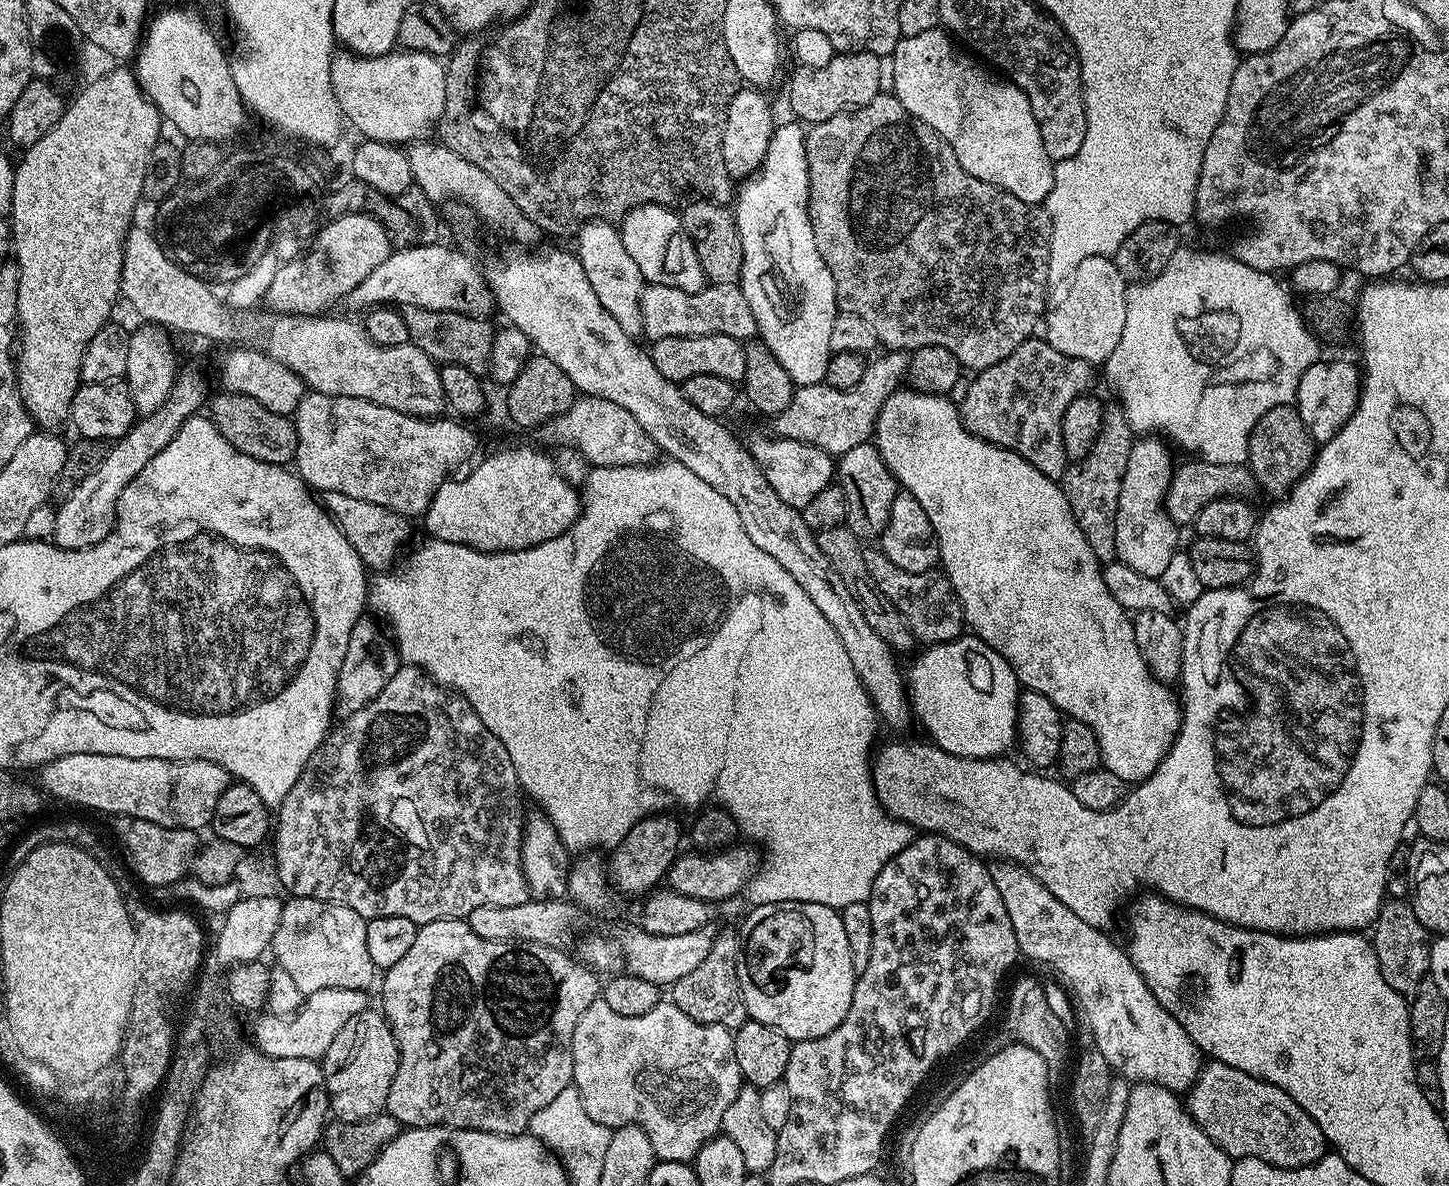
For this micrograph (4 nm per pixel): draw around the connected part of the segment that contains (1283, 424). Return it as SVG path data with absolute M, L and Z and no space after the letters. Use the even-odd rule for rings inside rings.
M1292 404L1274 406L1272 410L1258 419L1249 434L1249 452L1247 467L1252 470L1252 477L1256 479L1261 489L1280 498L1292 491L1292 488L1303 478L1316 460L1318 445L1312 435L1306 430L1302 418Z

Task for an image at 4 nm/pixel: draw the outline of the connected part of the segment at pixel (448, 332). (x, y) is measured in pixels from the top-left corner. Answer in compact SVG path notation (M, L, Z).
M412 305L405 307L403 314L406 318L406 330L410 343L418 346L431 360L440 364L466 366L466 370L477 374L489 371L490 350L496 337L491 319L442 310L422 309Z

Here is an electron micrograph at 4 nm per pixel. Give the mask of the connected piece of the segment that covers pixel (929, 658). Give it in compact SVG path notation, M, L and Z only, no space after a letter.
M971 634L945 644L925 647L920 651L924 652L917 651L911 657L912 665L906 668L906 687L913 717L928 731L927 739L958 758L971 760L1000 758L1008 754L1011 748L1015 749L1018 744L1016 710L1020 707L1022 685L1006 658L1002 658L1002 654Z

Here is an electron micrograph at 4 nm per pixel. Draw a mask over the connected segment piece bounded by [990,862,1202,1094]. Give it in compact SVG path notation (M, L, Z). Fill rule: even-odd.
M996 862L991 865L990 871L994 886L998 886L998 894L1002 894L1002 902L1006 902L1006 914L1010 914L1010 926L1014 926L1017 949L1040 964L1049 964L1068 983L1088 1023L1091 1043L1101 1052L1111 1071L1129 1082L1157 1084L1177 1094L1187 1093L1200 1076L1200 1047L1193 1042L1190 1034L1186 1034L1186 1030L1182 1030L1182 1026L1178 1026L1178 1018L1174 1018L1174 1014L1166 1011L1158 998L1154 998L1150 986L1146 986L1142 974L1138 974L1127 951L1110 940L1107 931L1090 927L1078 918L1078 914L1074 914L1074 910L1070 910L1070 906L1062 906L1062 902L1058 902L1058 898L1054 898L1054 894L1050 894L1050 890L1046 890L1046 886L1038 882L1038 878L1027 868L1021 868L1015 862Z

